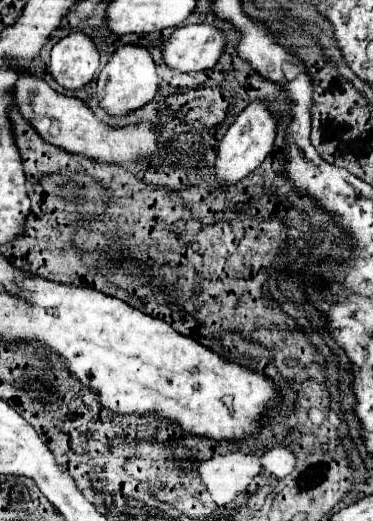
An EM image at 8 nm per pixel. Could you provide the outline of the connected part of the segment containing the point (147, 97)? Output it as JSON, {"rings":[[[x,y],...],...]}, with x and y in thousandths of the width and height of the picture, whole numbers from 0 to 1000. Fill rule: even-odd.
{"rings":[[[327,86],[311,94],[300,113],[273,132],[273,144],[257,159],[257,182],[273,209],[284,209],[300,225],[343,221],[349,213],[365,213],[402,198],[424,175],[424,148],[418,148],[418,125],[402,109],[402,102],[386,90],[370,86]]]}

